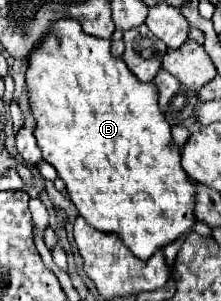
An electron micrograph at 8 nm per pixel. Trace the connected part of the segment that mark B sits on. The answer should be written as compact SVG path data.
M75 19L53 21L49 33L43 39L39 39L37 45L29 53L25 81L27 81L27 91L29 91L29 107L31 107L31 113L33 113L33 119L35 119L35 131L33 131L33 135L37 137L37 145L39 145L39 149L43 153L43 159L57 169L57 175L65 181L67 193L69 193L71 201L75 203L79 215L91 227L95 227L99 231L107 231L107 233L117 233L121 237L121 241L131 249L131 253L137 255L141 261L147 261L157 249L169 245L179 235L185 235L185 233L191 231L191 227L195 223L195 213L193 213L195 189L193 189L193 183L189 181L189 177L185 175L185 171L181 167L179 147L173 143L173 139L171 139L171 127L165 121L165 117L161 115L161 109L157 105L157 87L153 83L139 81L125 67L125 61L121 57L113 57L111 55L111 41L85 35L83 29L81 29L81 25Z

